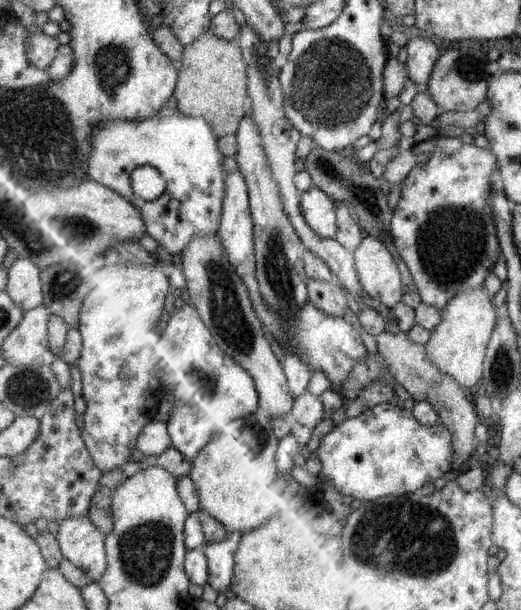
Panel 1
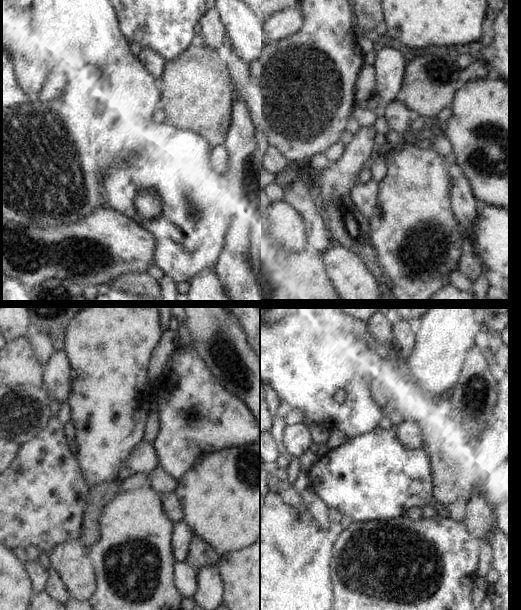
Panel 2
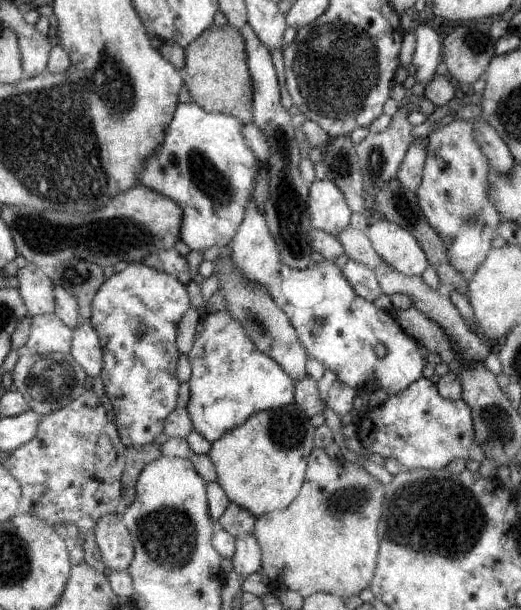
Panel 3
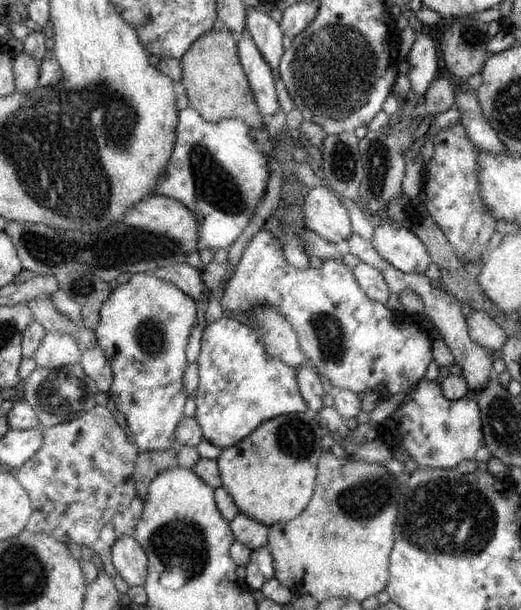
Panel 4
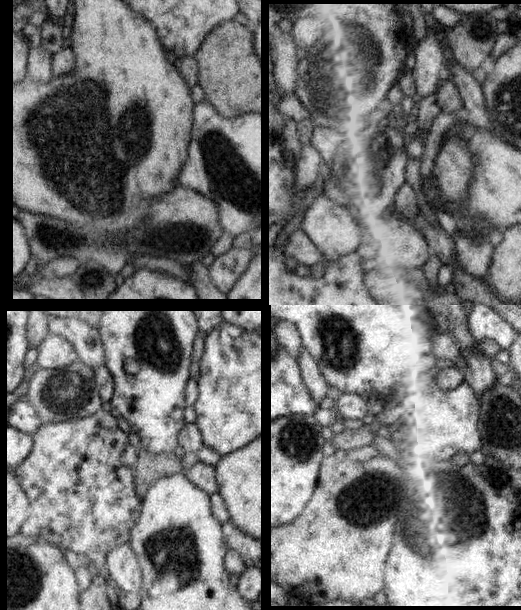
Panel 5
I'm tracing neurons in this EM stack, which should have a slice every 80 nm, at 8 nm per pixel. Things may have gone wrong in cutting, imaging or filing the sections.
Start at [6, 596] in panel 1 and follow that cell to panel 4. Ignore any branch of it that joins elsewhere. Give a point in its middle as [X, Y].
[34, 576]

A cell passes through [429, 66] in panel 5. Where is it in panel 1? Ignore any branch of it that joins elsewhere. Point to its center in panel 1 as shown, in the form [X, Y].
[423, 54]

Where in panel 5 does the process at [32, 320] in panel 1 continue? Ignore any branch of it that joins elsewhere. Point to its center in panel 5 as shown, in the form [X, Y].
[56, 351]

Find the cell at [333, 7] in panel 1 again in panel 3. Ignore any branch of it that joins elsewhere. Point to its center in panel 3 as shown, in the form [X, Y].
[306, 11]

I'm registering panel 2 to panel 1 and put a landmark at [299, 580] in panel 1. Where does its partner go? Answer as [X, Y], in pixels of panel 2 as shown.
[277, 596]

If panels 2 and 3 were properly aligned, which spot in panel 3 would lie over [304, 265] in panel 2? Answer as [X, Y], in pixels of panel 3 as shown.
[351, 238]

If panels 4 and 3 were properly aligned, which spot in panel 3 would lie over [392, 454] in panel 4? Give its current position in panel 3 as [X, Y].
[381, 453]

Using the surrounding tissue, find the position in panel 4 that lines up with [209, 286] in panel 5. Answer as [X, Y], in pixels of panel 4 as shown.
[200, 293]

